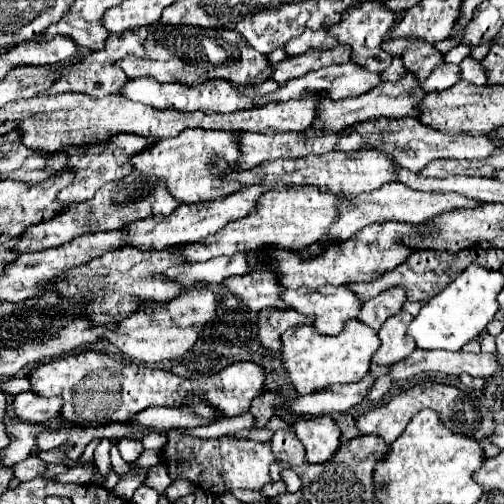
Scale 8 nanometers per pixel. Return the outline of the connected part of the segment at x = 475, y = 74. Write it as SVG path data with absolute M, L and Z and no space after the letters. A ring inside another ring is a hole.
M464 58L464 60L460 62L460 76L462 76L462 80L466 80L466 82L472 82L472 84L476 84L476 86L482 86L482 84L486 84L486 74L482 72L480 60Z

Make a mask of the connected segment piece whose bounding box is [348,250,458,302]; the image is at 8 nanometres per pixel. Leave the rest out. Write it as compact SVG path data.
M418 250L418 252L412 252L406 260L406 264L400 264L398 268L392 268L390 272L384 272L378 280L372 280L372 282L366 282L366 284L350 284L348 288L358 296L358 300L362 302L368 302L370 298L378 296L380 292L384 290L390 290L390 288L404 288L406 290L406 300L410 302L428 302L432 296L440 294L456 276L456 270L452 270L452 264L458 256L452 256L450 252L438 252L436 250Z

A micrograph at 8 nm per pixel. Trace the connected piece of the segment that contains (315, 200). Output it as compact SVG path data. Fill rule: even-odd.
M286 188L282 192L270 190L264 192L258 198L256 210L248 214L242 220L226 224L220 232L206 236L204 240L198 240L194 244L186 244L186 248L178 248L178 252L184 256L186 262L206 262L216 256L232 256L234 252L246 252L246 250L258 250L266 244L274 244L278 248L290 248L300 250L316 240L320 240L330 228L330 224L338 216L338 202L340 196L330 196L318 192L318 188Z

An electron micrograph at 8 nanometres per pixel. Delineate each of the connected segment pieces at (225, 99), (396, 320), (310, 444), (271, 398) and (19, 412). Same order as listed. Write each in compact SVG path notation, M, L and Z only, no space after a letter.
M134 78L124 84L120 90L122 96L126 96L132 102L142 102L148 104L156 110L180 110L180 112L206 112L206 114L216 114L216 112L236 112L246 106L246 96L262 96L262 92L274 92L274 88L280 88L282 84L274 84L270 80L258 84L258 86L234 86L232 82L226 80L208 80L198 86L186 86L186 84L158 84L154 78Z
M398 312L394 316L390 316L378 336L380 336L380 348L376 350L376 354L372 356L372 362L376 364L394 364L394 360L402 360L402 356L408 356L416 344L410 340L410 336L406 336L406 328L412 322L412 316L408 312Z
M304 416L294 424L294 432L304 444L310 464L330 460L340 446L340 428L330 416Z
M264 392L264 394L260 394L258 398L252 400L248 412L250 412L252 418L256 420L256 426L258 426L258 428L264 428L266 422L272 418L272 412L274 412L276 402L278 402L276 392Z
M32 392L16 394L12 400L12 412L16 418L28 424L40 424L54 416L58 416L58 408L62 406L62 400L58 398L40 398Z

